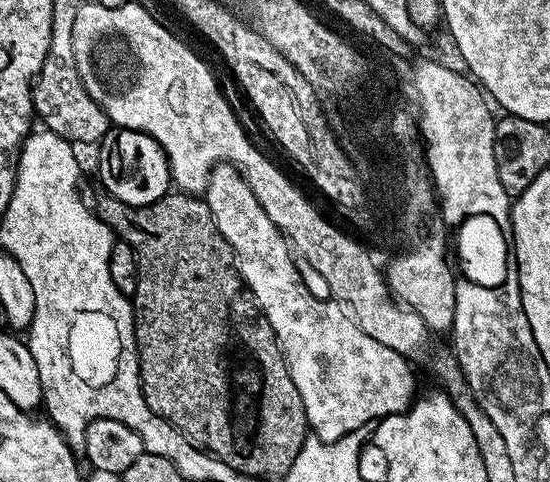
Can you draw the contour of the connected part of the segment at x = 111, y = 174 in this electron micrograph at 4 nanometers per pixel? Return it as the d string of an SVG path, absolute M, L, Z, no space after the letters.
M115 127L103 136L97 150L99 150L99 179L103 182L102 190L106 194L140 209L150 208L159 198L168 194L172 186L171 170L163 146L145 132Z

